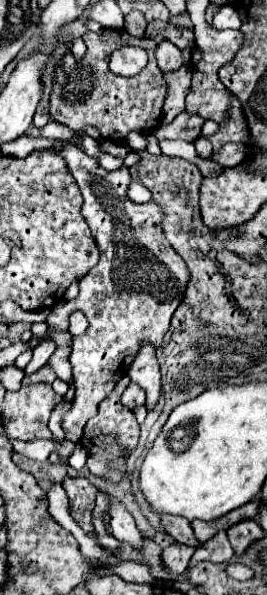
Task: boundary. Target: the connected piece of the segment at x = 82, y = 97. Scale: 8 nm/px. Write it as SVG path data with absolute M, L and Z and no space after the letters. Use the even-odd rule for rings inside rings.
M103 28L99 32L89 32L83 36L83 40L87 44L85 58L77 62L65 56L63 66L57 68L51 106L49 106L53 120L69 126L71 130L93 126L101 132L103 138L111 138L111 140L125 140L125 136L131 130L149 134L159 124L159 114L167 94L165 82L161 78L161 70L155 62L157 42L151 38L131 36L125 30L109 30L109 28ZM127 44L141 46L149 54L149 64L131 78L117 76L109 70L109 58L113 50Z

